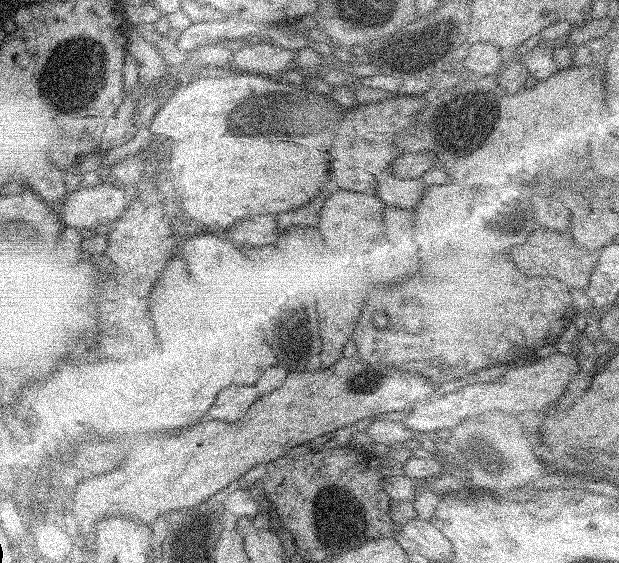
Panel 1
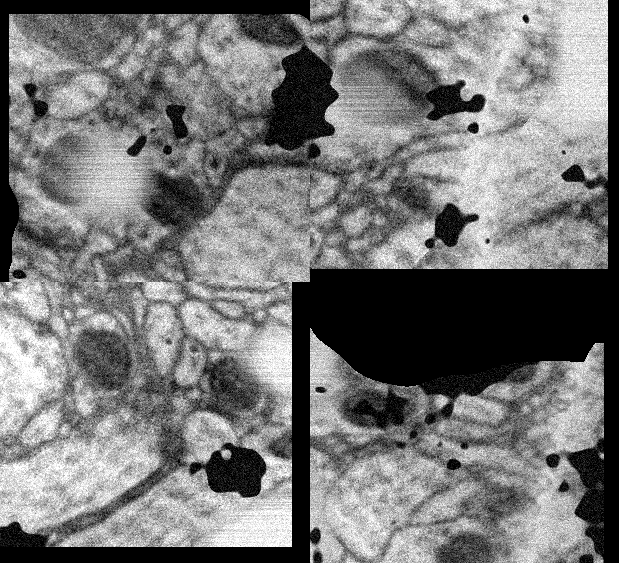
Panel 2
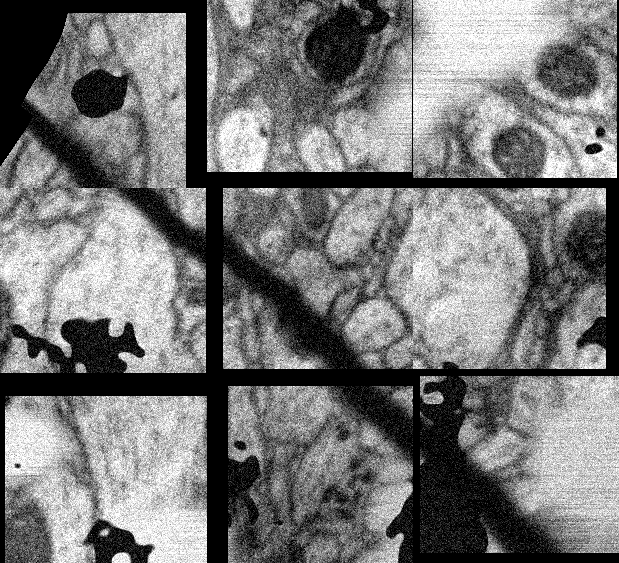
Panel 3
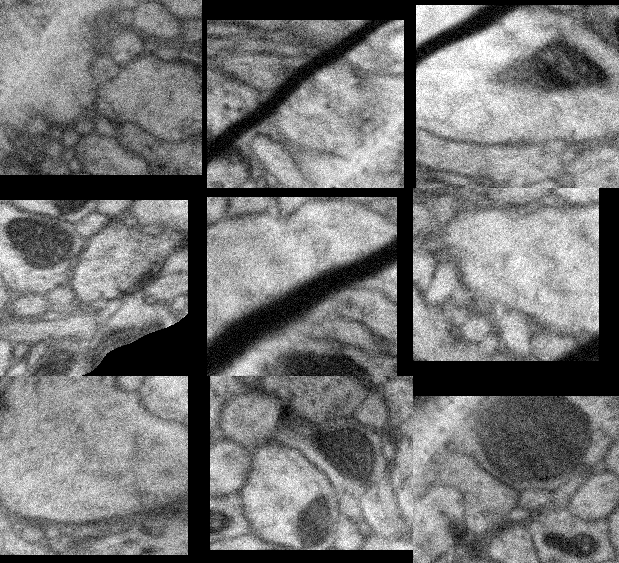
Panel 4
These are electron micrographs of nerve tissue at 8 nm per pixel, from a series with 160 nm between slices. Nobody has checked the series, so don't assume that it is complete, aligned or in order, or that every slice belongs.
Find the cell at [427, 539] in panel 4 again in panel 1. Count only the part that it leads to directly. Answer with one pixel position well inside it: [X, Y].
[219, 267]

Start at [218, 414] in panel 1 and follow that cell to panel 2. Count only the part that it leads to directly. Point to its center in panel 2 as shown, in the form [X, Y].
[208, 436]

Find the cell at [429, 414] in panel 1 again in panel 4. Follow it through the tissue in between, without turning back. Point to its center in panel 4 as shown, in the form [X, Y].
[511, 166]

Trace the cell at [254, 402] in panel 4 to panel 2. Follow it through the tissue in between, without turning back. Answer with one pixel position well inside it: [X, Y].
[424, 30]

